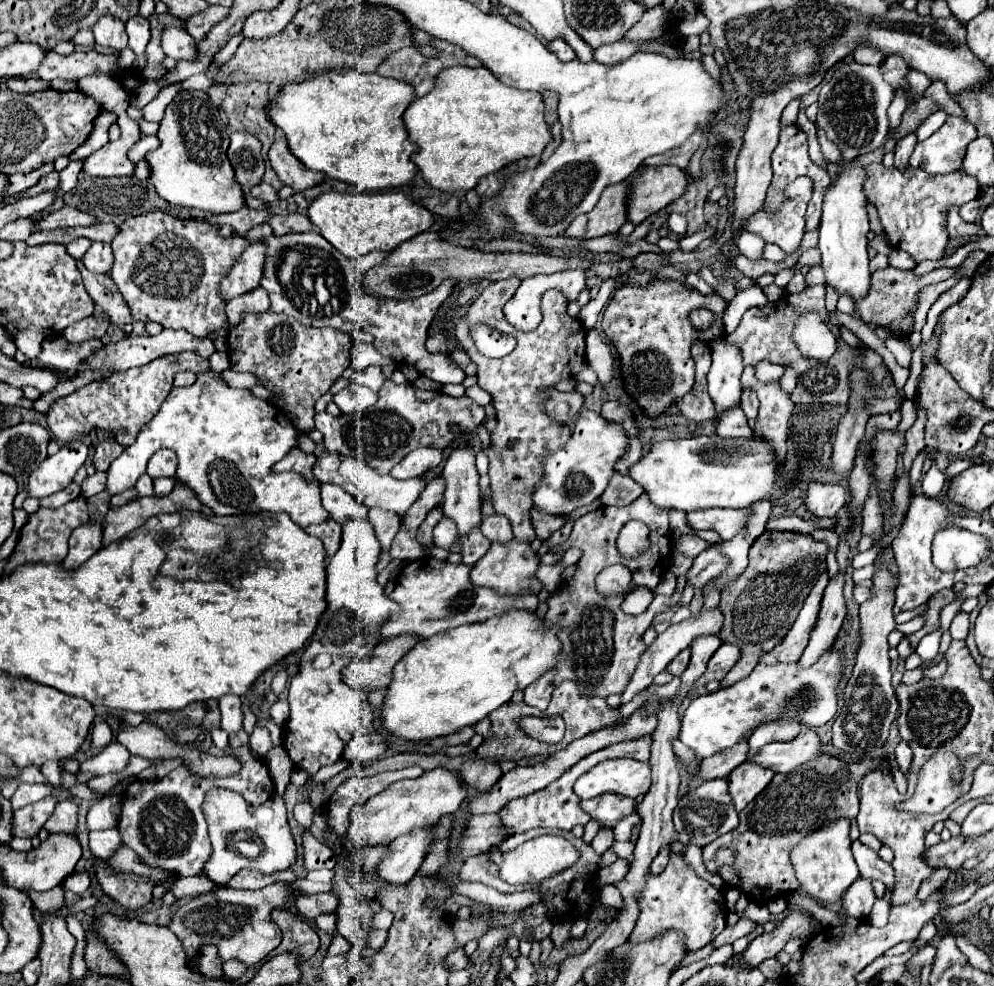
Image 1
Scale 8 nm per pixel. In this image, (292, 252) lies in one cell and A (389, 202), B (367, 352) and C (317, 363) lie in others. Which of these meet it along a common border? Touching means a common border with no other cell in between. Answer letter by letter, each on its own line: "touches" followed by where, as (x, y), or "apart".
A: touches (343, 253)
B: touches (382, 354)
C: touches (308, 325)

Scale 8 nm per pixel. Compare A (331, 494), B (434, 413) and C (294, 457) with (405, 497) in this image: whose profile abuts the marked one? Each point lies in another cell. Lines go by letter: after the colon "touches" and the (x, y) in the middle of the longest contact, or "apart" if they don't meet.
A: touches (346, 491)
B: touches (359, 460)
C: touches (313, 469)

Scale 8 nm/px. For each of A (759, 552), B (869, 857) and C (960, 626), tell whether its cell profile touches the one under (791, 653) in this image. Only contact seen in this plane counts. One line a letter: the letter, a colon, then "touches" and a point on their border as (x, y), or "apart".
A: touches (795, 619)
B: apart
C: apart

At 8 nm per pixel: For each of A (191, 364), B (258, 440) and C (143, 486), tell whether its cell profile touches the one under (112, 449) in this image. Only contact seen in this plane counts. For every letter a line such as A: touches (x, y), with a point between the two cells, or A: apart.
A: touches (117, 441)
B: touches (115, 459)
C: apart

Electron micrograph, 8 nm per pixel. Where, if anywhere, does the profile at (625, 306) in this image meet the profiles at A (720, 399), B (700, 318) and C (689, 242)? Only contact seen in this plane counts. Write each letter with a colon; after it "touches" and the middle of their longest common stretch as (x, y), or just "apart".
A: touches (716, 338)
B: touches (701, 308)
C: apart

